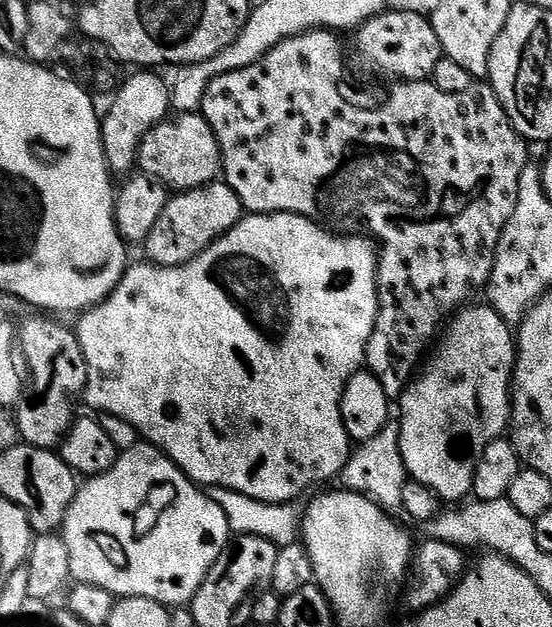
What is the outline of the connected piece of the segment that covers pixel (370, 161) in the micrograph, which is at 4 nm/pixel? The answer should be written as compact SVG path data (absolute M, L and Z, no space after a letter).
M312 29L309 33L285 39L277 47L269 50L257 63L249 67L231 69L225 75L213 79L203 96L201 116L209 123L219 144L223 156L222 176L225 178L225 184L235 192L237 199L241 199L248 214L296 213L298 217L307 217L336 235L359 235L364 232L363 228L367 228L366 232L381 246L378 250L379 314L375 320L373 335L367 344L365 369L379 380L381 387L385 387L387 398L398 399L416 376L420 368L419 360L422 359L423 352L424 357L428 352L427 344L431 340L436 340L444 322L468 300L466 297L474 289L482 290L490 282L497 243L517 207L521 171L525 171L529 163L529 145L513 127L505 107L490 84L473 83L469 91L461 91L461 95L445 95L445 91L437 91L437 87L432 85L430 80L358 85L351 78L351 73L343 62L343 45L335 37L338 36L334 32Z

